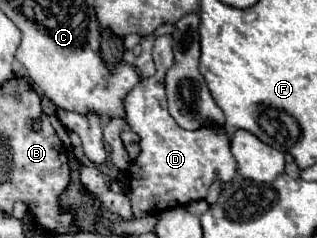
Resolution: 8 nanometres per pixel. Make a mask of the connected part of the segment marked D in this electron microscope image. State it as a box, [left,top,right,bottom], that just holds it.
[126,35,236,217]

